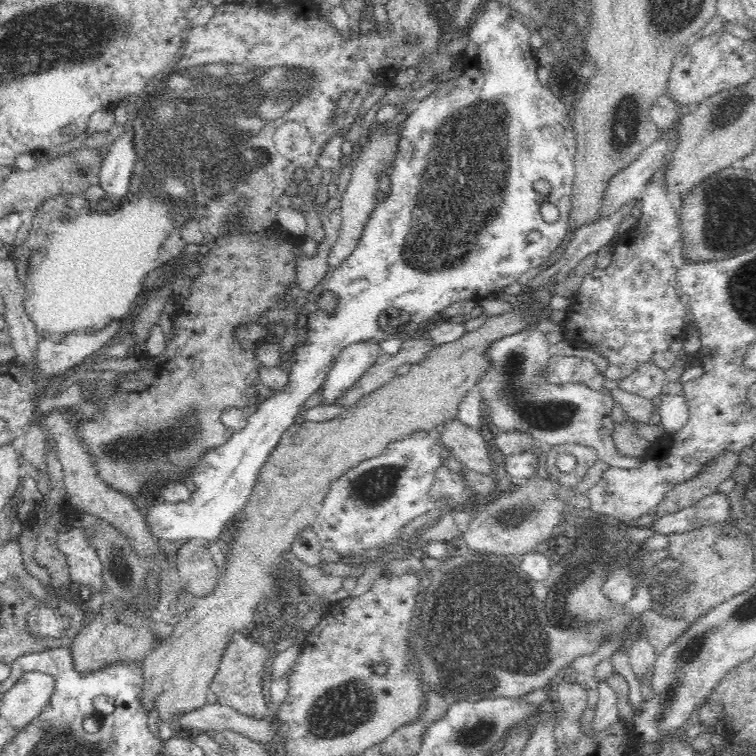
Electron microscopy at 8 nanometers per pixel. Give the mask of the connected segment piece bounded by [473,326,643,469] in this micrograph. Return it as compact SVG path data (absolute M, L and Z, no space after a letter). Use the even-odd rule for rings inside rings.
M534 326L499 338L487 348L486 354L491 367L475 382L474 391L479 395L482 407L487 410L487 422L491 422L499 429L499 432L520 431L533 437L538 443L547 442L551 445L563 445L566 443L592 447L598 453L598 459L608 463L610 467L621 469L633 469L639 467L642 459L623 456L619 453L612 441L615 423L610 419L614 399L606 391L591 389L584 383L552 384L544 377L544 368L550 360L546 334Z

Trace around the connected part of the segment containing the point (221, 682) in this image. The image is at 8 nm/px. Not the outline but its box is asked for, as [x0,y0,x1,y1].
[209,632,273,719]

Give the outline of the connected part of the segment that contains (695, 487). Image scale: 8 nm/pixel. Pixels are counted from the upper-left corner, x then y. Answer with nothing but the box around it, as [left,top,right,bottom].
[654,453,739,518]

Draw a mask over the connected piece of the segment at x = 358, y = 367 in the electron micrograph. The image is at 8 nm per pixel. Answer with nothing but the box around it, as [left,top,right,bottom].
[321,340,383,405]

